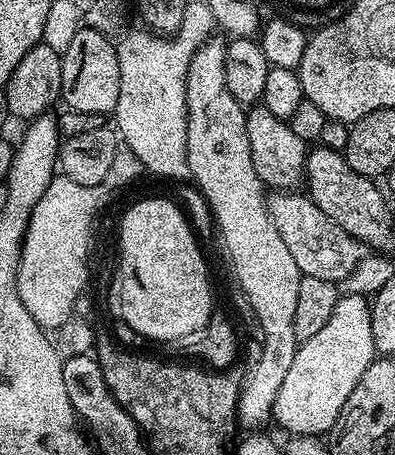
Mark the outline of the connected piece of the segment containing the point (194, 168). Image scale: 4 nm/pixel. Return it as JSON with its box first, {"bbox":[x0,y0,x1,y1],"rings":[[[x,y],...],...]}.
{"bbox":[187,38,301,423],"rings":[[[210,38],[193,54],[193,60],[187,73],[187,165],[191,179],[197,182],[203,198],[209,202],[209,211],[217,222],[217,231],[221,234],[221,243],[229,254],[229,263],[233,266],[233,275],[261,326],[261,335],[265,344],[257,355],[257,360],[246,370],[241,382],[240,398],[237,401],[236,414],[241,415],[245,423],[257,423],[272,408],[273,401],[279,393],[279,385],[291,369],[291,361],[295,361],[295,353],[299,340],[295,337],[295,301],[299,294],[301,270],[295,265],[295,257],[291,257],[287,245],[283,245],[283,237],[279,237],[279,229],[271,221],[269,211],[265,208],[266,196],[261,195],[263,184],[255,173],[255,165],[251,161],[251,145],[247,145],[247,127],[245,125],[246,108],[235,101],[227,89],[225,76],[225,43]]]}

